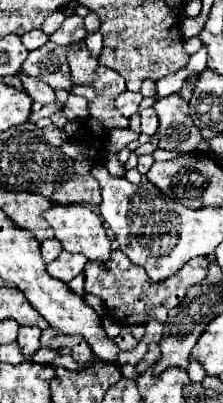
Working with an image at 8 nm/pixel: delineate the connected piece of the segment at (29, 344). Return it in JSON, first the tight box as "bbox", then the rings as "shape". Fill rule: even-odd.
{"bbox":[17,326,41,358],"shape":[[[21,326],[19,328],[17,342],[19,342],[25,358],[31,358],[31,354],[35,350],[39,350],[39,346],[41,346],[39,338],[41,338],[41,328],[37,328],[37,326]]]}

